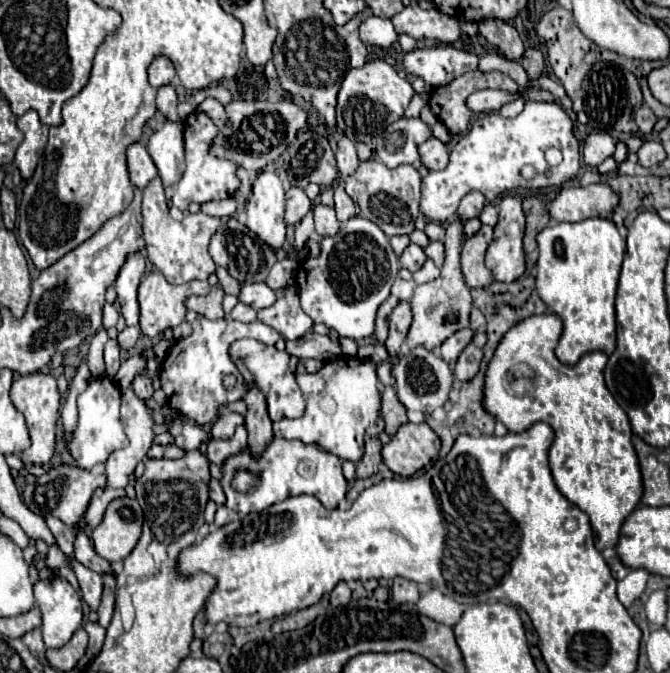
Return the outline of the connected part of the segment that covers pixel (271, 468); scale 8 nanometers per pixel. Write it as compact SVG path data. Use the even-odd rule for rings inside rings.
M272 438L270 444L260 454L250 454L246 446L238 454L226 458L226 462L222 464L220 484L226 496L226 506L236 510L238 514L260 512L280 500L286 500L288 496L298 496L298 494L312 494L324 504L324 508L332 510L346 498L348 492L348 482L342 474L342 464L338 456L320 452L320 448L316 446L304 446L298 440L284 440L284 438ZM236 468L256 468L256 472L260 472L260 488L256 488L256 492L250 494L240 494L232 490L230 480Z

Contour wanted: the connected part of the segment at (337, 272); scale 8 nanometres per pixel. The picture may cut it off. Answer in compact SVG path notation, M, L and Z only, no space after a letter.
M352 216L340 224L336 236L322 236L320 254L306 258L296 270L300 306L314 322L330 326L340 336L368 338L374 334L376 310L388 298L398 270L398 256L382 228L368 218Z

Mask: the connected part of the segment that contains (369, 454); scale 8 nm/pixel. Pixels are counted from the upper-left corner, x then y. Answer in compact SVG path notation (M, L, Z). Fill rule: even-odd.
M378 437L367 439L365 442L364 456L360 462L356 462L356 476L368 478L378 470L378 464L382 460L382 444Z

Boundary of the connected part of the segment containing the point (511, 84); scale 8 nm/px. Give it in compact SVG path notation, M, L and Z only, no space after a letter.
M476 70L460 78L454 78L444 86L434 88L430 96L430 108L452 134L460 134L468 128L468 122L472 118L472 112L466 108L468 94L472 94L474 90L486 90L486 88L506 90L510 94L516 94L520 90L518 84L502 72L482 74L480 70Z

